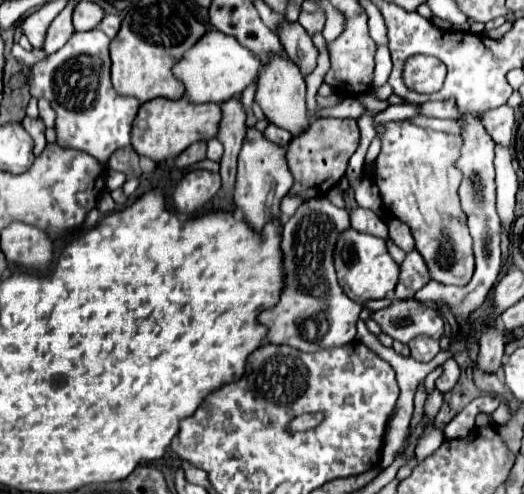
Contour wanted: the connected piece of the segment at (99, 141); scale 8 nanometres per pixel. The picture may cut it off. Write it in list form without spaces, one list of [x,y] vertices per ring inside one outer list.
[[[100,30],[76,32],[66,46],[30,68],[30,94],[46,98],[56,110],[58,144],[92,154],[102,164],[112,152],[130,144],[130,128],[140,108],[136,98],[116,96],[110,84],[110,38]]]

